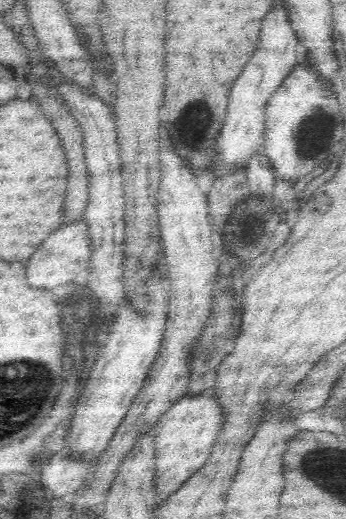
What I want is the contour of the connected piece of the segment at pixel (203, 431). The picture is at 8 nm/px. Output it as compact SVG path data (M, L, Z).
M186 395L170 406L153 427L155 437L155 488L158 494L172 494L186 483L204 464L220 436L224 410L214 396Z

